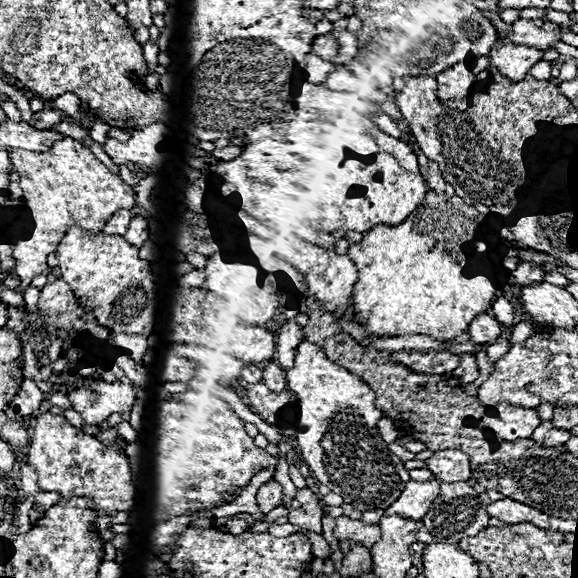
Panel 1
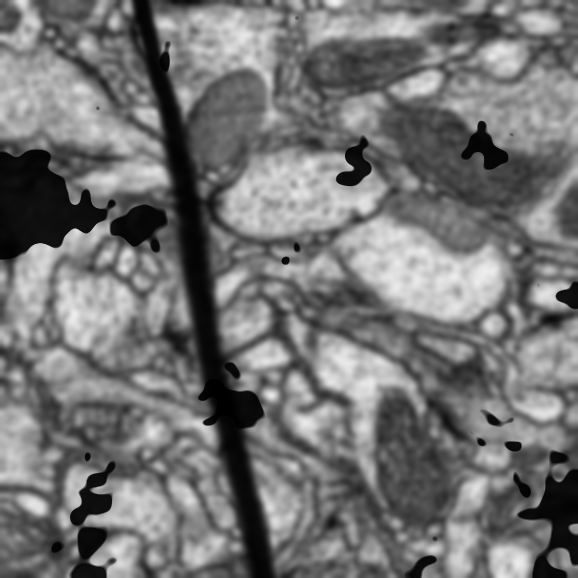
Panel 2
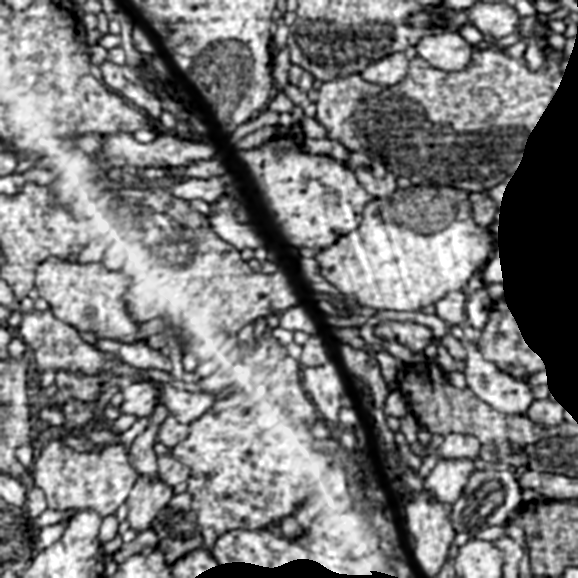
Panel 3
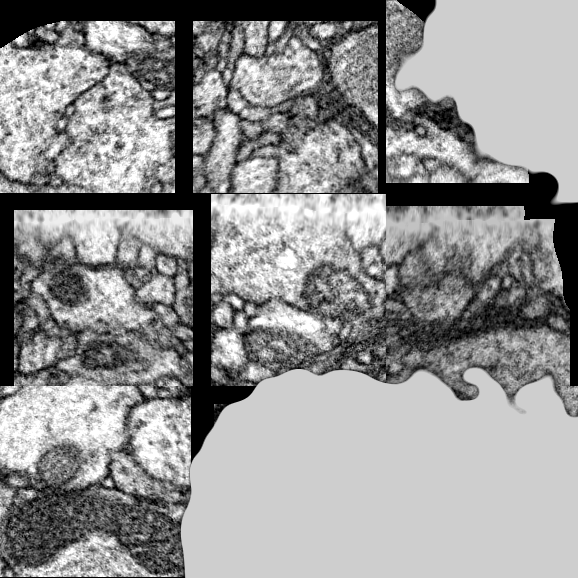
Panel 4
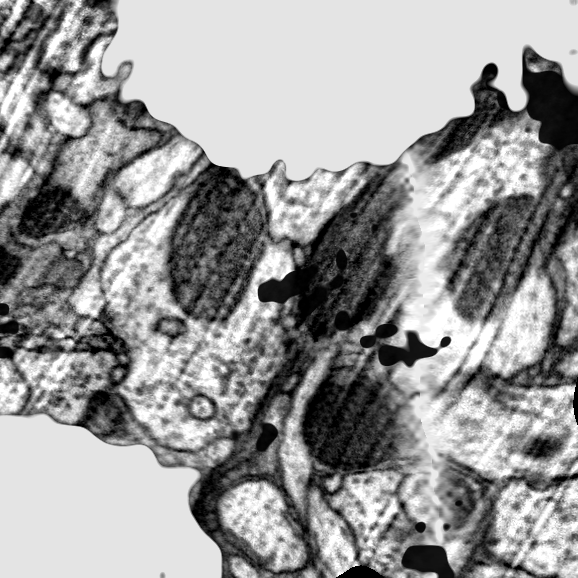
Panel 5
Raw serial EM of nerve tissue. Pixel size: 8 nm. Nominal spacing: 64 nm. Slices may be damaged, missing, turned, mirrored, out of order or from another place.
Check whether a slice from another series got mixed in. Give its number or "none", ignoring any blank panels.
5

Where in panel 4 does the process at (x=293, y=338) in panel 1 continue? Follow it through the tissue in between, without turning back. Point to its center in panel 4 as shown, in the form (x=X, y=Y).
(x=168, y=316)

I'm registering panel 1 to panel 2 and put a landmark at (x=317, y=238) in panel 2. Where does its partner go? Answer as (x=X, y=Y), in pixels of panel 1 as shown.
(x=351, y=234)

